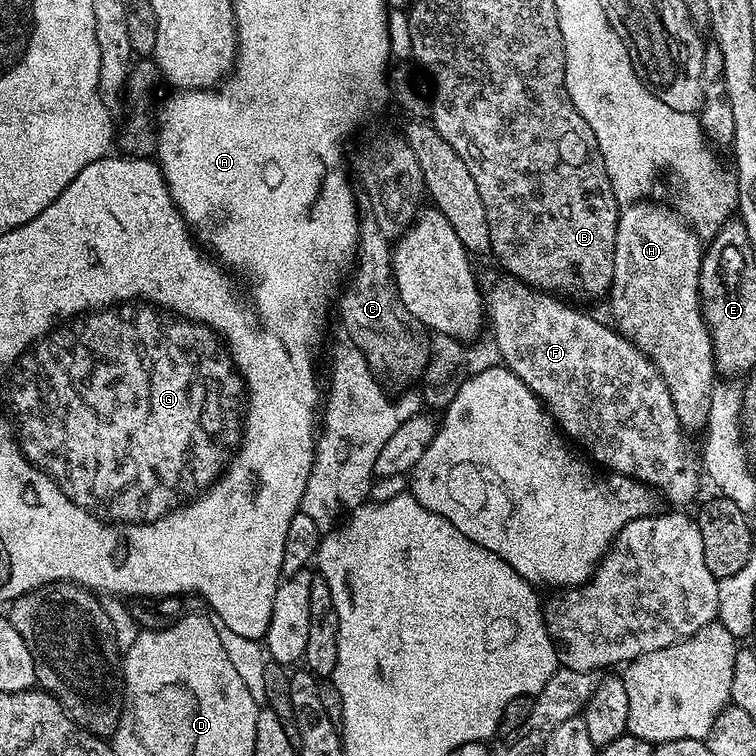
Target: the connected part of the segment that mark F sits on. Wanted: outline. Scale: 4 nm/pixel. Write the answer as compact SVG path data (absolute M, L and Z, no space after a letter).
M492 280L482 288L486 320L490 328L492 324L492 334L496 338L494 346L499 351L503 367L526 382L528 389L548 409L561 433L573 445L581 444L601 469L648 485L663 499L665 496L674 504L672 506L690 503L700 488L702 472L697 457L695 460L688 449L686 429L678 422L670 390L656 367L615 327L570 308L566 305L569 303L553 295L504 280Z

